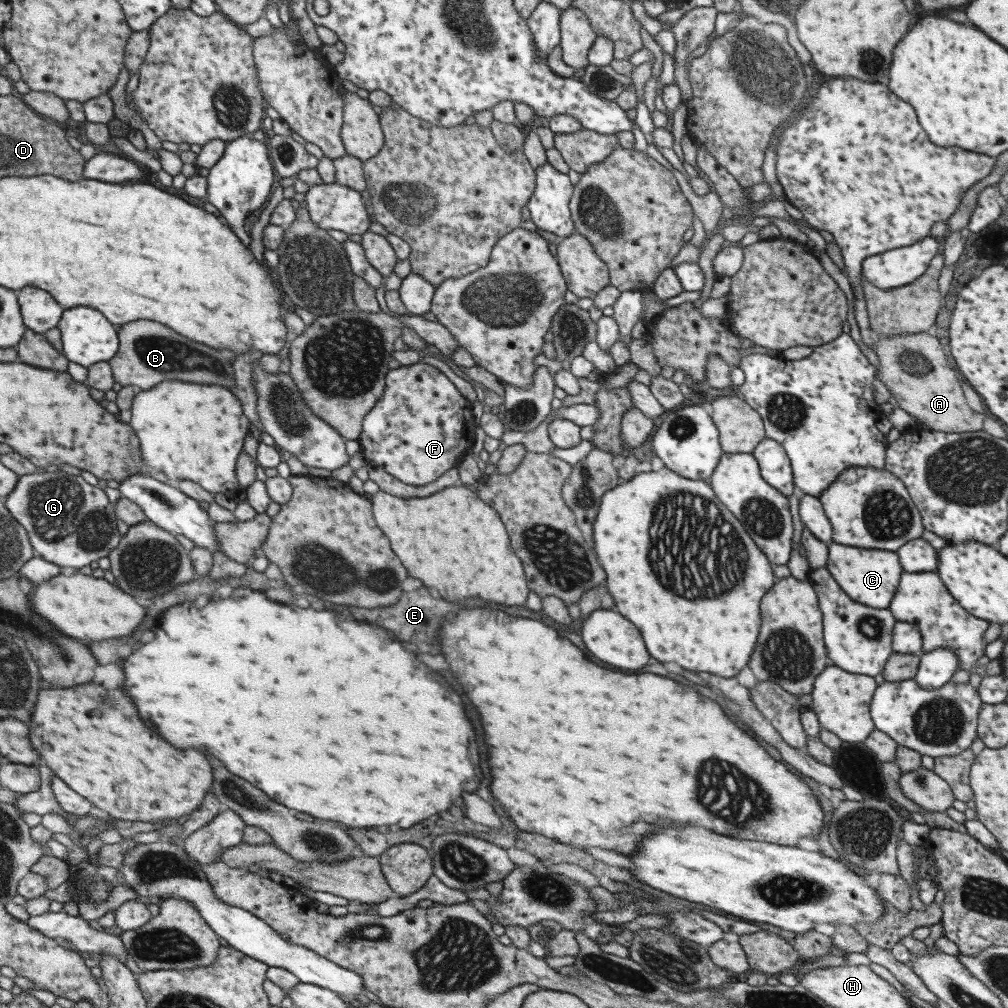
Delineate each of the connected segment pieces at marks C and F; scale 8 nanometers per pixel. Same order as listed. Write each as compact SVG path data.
M833 543L828 545L827 561L824 568L831 573L837 586L851 600L880 609L888 608L902 573L895 552L855 548Z
M419 361L407 367L391 368L385 373L383 392L363 417L361 426L362 434L357 441L368 466L382 468L403 484L423 486L455 467L460 456L471 451L475 424L467 399L443 372Z

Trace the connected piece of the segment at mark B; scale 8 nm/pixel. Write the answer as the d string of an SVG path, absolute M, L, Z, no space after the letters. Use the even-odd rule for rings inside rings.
M135 320L123 324L116 329L118 338L117 352L107 360L114 382L121 386L132 386L147 390L163 380L181 380L181 382L197 382L197 384L215 384L230 389L234 385L233 369L229 353L218 351L204 344L195 344L163 324L155 324L149 320Z

